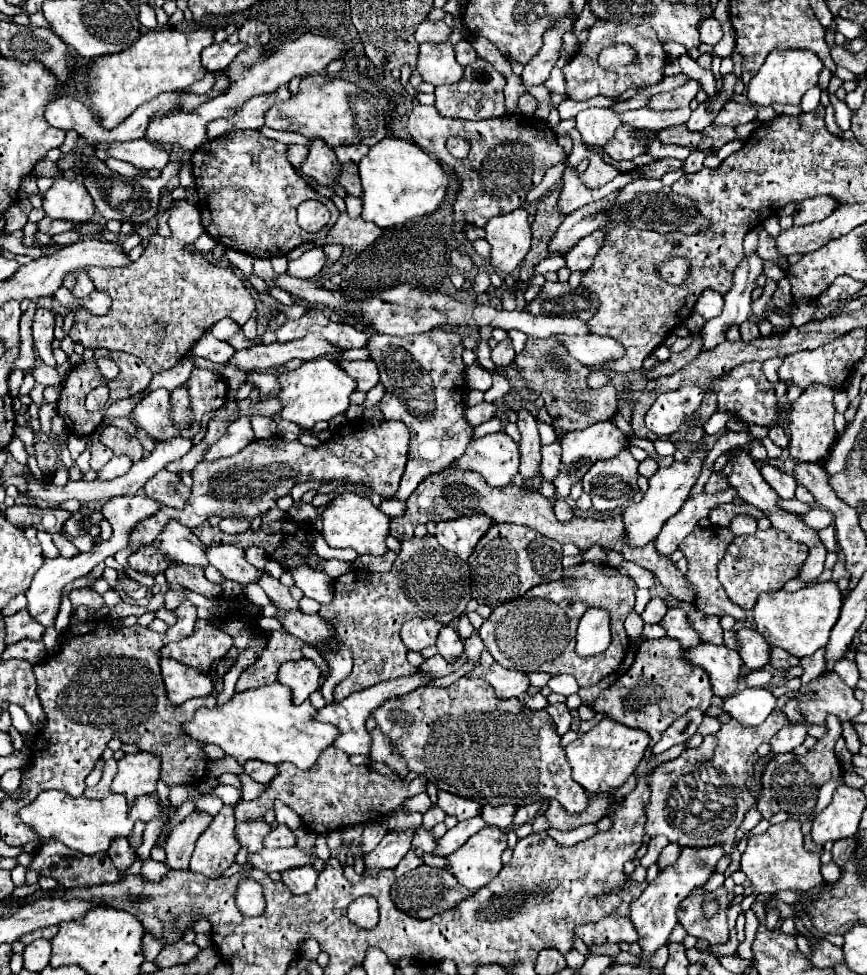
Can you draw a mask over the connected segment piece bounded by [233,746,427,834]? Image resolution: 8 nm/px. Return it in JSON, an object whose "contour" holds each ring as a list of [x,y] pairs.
{"contour":[[[333,746],[325,748],[309,770],[301,770],[291,762],[283,762],[277,764],[277,772],[279,774],[255,800],[241,800],[233,806],[237,822],[261,820],[267,810],[273,810],[275,800],[281,800],[315,834],[331,834],[345,826],[381,820],[393,812],[405,812],[405,800],[427,790],[425,776],[417,776],[411,784],[405,784],[397,776],[383,776],[367,766],[351,766],[349,756]]]}

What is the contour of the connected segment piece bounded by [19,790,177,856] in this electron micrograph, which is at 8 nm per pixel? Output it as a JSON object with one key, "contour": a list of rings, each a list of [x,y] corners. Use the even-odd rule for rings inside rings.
{"contour":[[[45,790],[31,804],[27,804],[25,808],[19,810],[19,818],[27,826],[31,826],[35,832],[39,832],[41,842],[45,842],[53,836],[59,842],[63,842],[65,846],[93,856],[99,852],[107,852],[109,846],[117,838],[129,838],[137,820],[147,824],[153,818],[163,818],[165,820],[165,824],[161,828],[161,834],[163,834],[167,830],[175,810],[177,810],[175,806],[167,806],[167,810],[165,810],[165,806],[161,804],[157,794],[139,796],[133,802],[133,806],[129,806],[125,794],[109,794],[105,800],[89,800],[85,796],[71,798],[69,794],[65,794],[61,790]]]}

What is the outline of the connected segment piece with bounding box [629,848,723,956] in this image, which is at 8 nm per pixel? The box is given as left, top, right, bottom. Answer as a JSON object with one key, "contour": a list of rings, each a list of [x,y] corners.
{"contour":[[[681,848],[681,856],[677,860],[677,864],[667,866],[647,888],[645,892],[631,902],[631,922],[635,926],[635,930],[641,932],[641,938],[638,943],[643,946],[643,956],[653,954],[657,948],[667,944],[667,938],[671,934],[671,930],[677,924],[677,908],[681,904],[681,900],[685,896],[689,896],[689,892],[701,884],[707,882],[707,878],[713,874],[715,864],[719,862],[719,858],[723,856],[721,848]]]}

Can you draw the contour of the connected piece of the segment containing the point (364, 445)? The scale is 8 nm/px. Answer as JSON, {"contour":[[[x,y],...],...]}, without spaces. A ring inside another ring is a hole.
{"contour":[[[349,420],[349,424],[341,426],[333,438],[323,442],[319,448],[309,448],[303,446],[299,440],[285,442],[281,436],[273,436],[267,440],[253,440],[253,444],[245,446],[241,452],[235,456],[229,456],[225,460],[215,460],[213,464],[197,464],[191,472],[193,476],[193,488],[191,488],[191,498],[189,504],[185,504],[183,510],[177,508],[161,508],[157,516],[151,516],[149,520],[143,520],[137,526],[137,532],[131,536],[131,546],[139,544],[151,544],[155,536],[161,532],[161,526],[165,526],[171,518],[181,520],[181,524],[195,528],[201,522],[205,522],[209,516],[221,516],[221,518],[247,518],[253,522],[257,516],[269,512],[271,508],[277,506],[277,500],[287,496],[295,484],[301,482],[365,482],[371,486],[377,494],[383,498],[391,498],[397,492],[397,484],[403,476],[405,462],[407,462],[407,448],[409,448],[409,430],[401,422],[383,422],[381,426],[373,426],[365,420]]]}

